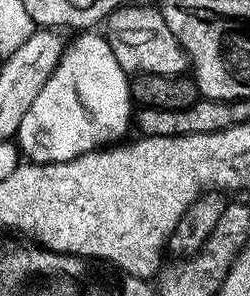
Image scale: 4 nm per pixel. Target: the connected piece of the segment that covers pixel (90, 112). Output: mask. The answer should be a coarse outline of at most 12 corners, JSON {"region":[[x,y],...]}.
{"region":[[83,31],[24,114],[27,161],[68,162],[132,128],[131,77]]}

